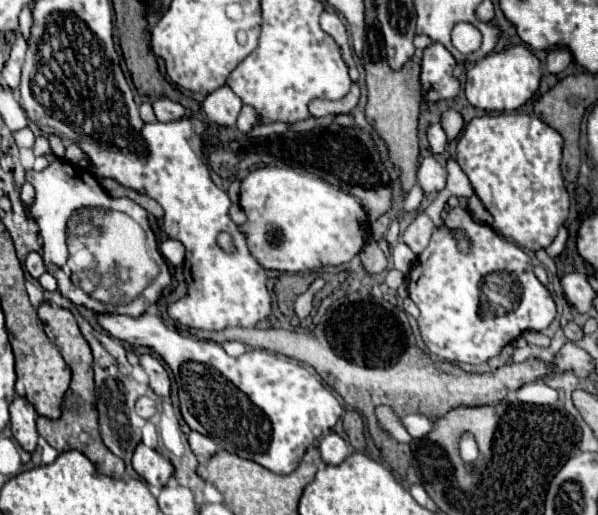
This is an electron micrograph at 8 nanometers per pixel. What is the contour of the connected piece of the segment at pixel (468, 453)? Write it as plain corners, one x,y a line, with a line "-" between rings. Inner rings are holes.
462,433
460,437
460,457
462,461
466,463
466,469
468,471
474,471
474,463
478,459
478,445
474,441
474,435
472,433

